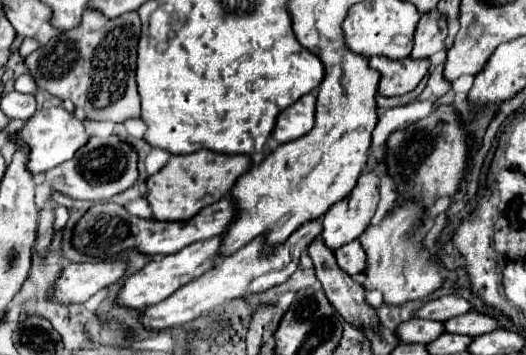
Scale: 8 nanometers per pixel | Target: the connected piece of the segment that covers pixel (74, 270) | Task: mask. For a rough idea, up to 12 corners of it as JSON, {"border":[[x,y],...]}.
{"border":[[122,259],[64,267],[52,299],[86,303],[126,273]]}

